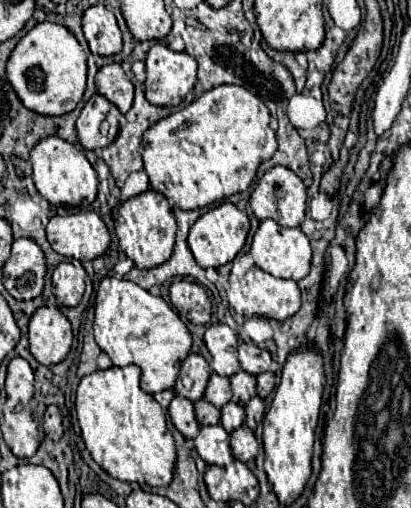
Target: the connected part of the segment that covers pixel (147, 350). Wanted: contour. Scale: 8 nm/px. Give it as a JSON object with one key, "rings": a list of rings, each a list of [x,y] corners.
{"rings":[[[105,277],[101,281],[95,297],[93,329],[97,345],[111,357],[113,365],[135,363],[141,367],[141,387],[151,395],[175,385],[181,363],[191,351],[191,333],[169,303],[127,279]]]}

